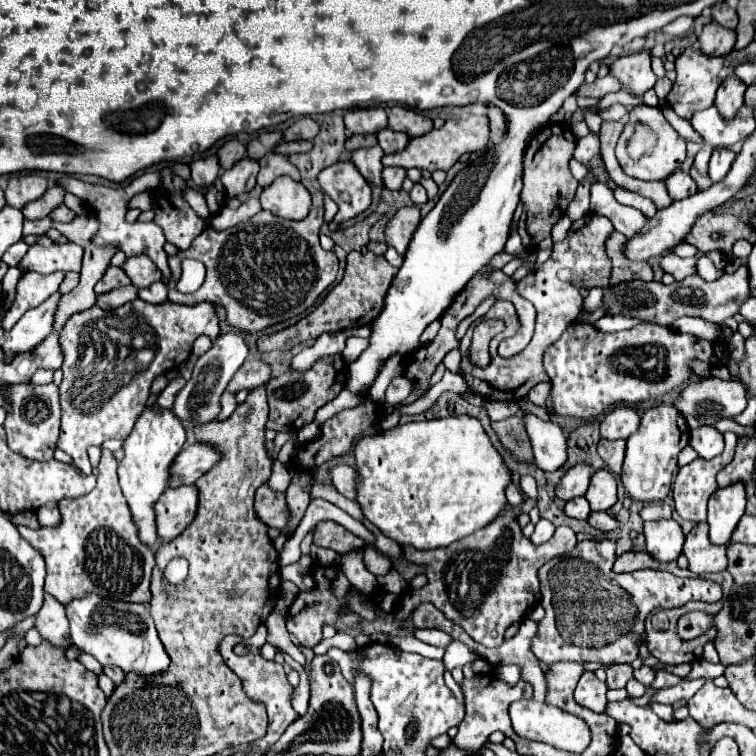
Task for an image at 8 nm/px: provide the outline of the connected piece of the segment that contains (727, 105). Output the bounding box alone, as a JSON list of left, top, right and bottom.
[714,77,746,121]

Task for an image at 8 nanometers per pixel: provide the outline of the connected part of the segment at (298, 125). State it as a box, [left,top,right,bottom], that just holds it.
[284,117,320,141]

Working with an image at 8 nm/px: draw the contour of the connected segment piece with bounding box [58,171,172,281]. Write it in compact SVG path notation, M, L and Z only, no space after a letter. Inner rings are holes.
M150 171L150 173L144 173L140 177L134 177L130 183L126 185L118 185L118 187L104 187L104 185L92 185L92 183L84 183L76 177L62 177L58 183L62 183L62 187L68 191L68 193L74 193L76 197L80 197L82 201L86 201L92 211L98 215L100 219L100 229L98 233L94 235L94 243L96 245L118 245L120 251L126 253L126 257L134 257L134 255L148 255L156 265L158 269L162 271L164 279L170 281L172 279L172 271L168 267L168 255L164 251L164 243L166 243L166 237L164 237L164 231L158 229L158 225L154 223L126 223L124 221L124 213L126 213L126 201L130 201L136 193L140 191L148 191L148 189L154 189L154 185L158 185L158 173L156 171Z

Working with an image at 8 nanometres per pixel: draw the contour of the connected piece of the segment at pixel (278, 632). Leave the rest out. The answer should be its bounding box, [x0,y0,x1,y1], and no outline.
[266,611,306,667]

